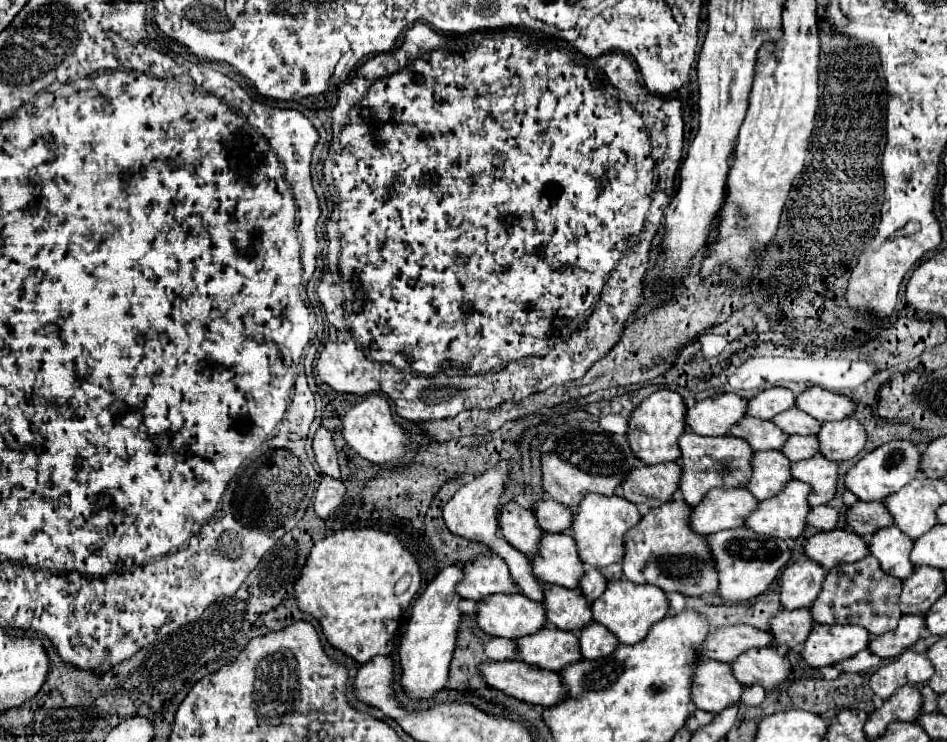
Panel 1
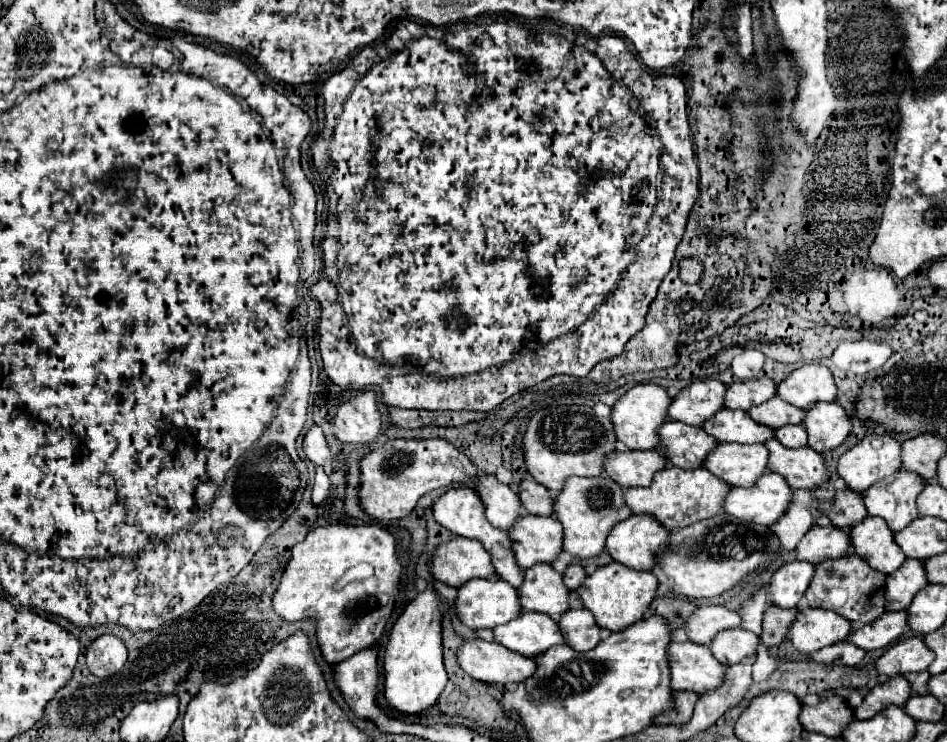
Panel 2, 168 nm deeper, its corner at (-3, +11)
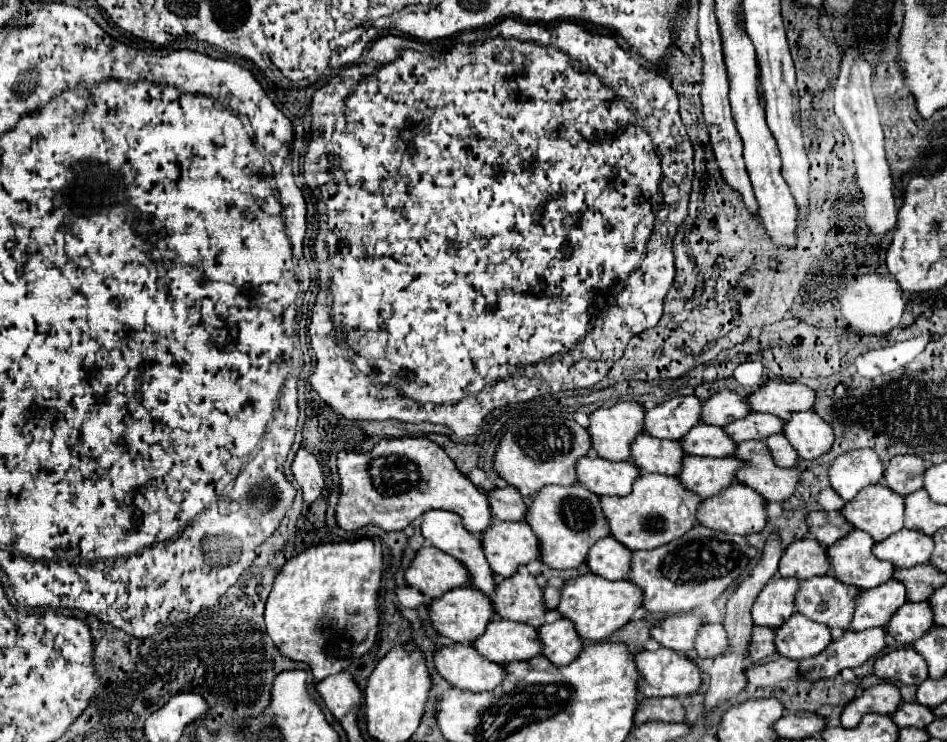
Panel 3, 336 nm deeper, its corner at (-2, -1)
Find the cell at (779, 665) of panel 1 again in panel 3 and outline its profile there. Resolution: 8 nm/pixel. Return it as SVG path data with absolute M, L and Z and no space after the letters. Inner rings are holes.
M708 624L704 626L704 630L700 630L698 638L696 638L696 652L702 660L710 662L716 656L724 654L724 650L728 650L728 636L724 626L720 624Z

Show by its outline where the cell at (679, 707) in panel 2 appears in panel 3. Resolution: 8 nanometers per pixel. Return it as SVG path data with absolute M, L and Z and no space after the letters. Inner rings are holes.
M642 698L638 712L634 716L634 724L646 724L652 720L660 722L684 722L686 720L686 710L678 698Z

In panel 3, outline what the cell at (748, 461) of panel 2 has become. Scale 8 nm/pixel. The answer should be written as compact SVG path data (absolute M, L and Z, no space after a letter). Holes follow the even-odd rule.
M686 456L682 462L680 480L686 488L694 490L702 498L722 494L746 462L740 458L692 458Z

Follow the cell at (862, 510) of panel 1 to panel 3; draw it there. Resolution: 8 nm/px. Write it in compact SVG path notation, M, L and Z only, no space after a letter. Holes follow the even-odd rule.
M818 510L808 514L806 522L810 526L810 532L822 546L832 546L836 540L844 538L854 530L854 526L850 526L850 522L846 522L846 518L840 514L842 514L840 510L832 510L832 512Z

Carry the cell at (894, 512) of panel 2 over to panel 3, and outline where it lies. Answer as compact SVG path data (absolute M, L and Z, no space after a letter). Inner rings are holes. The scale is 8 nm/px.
M884 484L866 486L852 502L844 504L840 512L854 528L868 532L876 542L904 528L904 496Z

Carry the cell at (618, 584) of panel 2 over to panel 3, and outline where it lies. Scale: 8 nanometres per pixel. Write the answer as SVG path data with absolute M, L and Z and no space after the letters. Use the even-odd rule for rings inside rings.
M596 574L578 576L574 580L568 580L562 588L562 600L558 604L558 610L564 618L572 620L578 634L582 638L602 642L610 638L616 630L620 630L624 624L630 622L632 614L642 606L642 590L632 584L630 580L604 580Z

